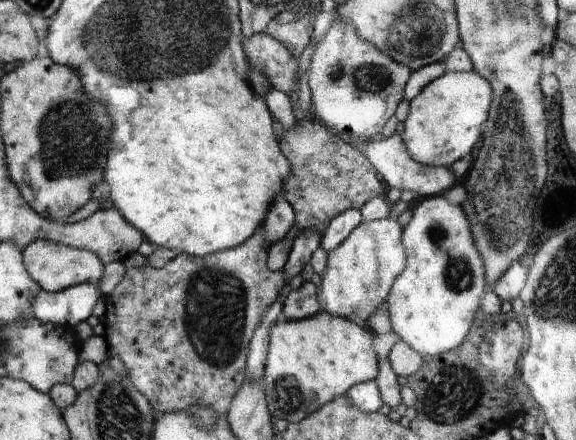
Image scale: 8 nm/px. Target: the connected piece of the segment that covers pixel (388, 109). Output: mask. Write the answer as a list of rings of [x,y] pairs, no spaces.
[[[343,18],[333,20],[331,28],[315,45],[307,71],[311,90],[311,108],[317,121],[348,141],[378,138],[385,124],[393,118],[397,106],[404,100],[404,89],[412,71],[380,52],[371,42],[365,42],[355,26]]]

